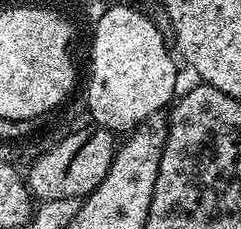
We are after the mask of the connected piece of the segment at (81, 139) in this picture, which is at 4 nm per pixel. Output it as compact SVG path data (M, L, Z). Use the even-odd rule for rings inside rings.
M90 125L83 127L80 131L75 131L72 135L67 135L56 147L51 147L35 164L31 167L31 172L26 172L25 183L29 188L30 194L36 200L44 199L83 199L96 191L101 185L101 181L109 173L111 162L115 159L117 152L117 139L112 132L105 127Z

